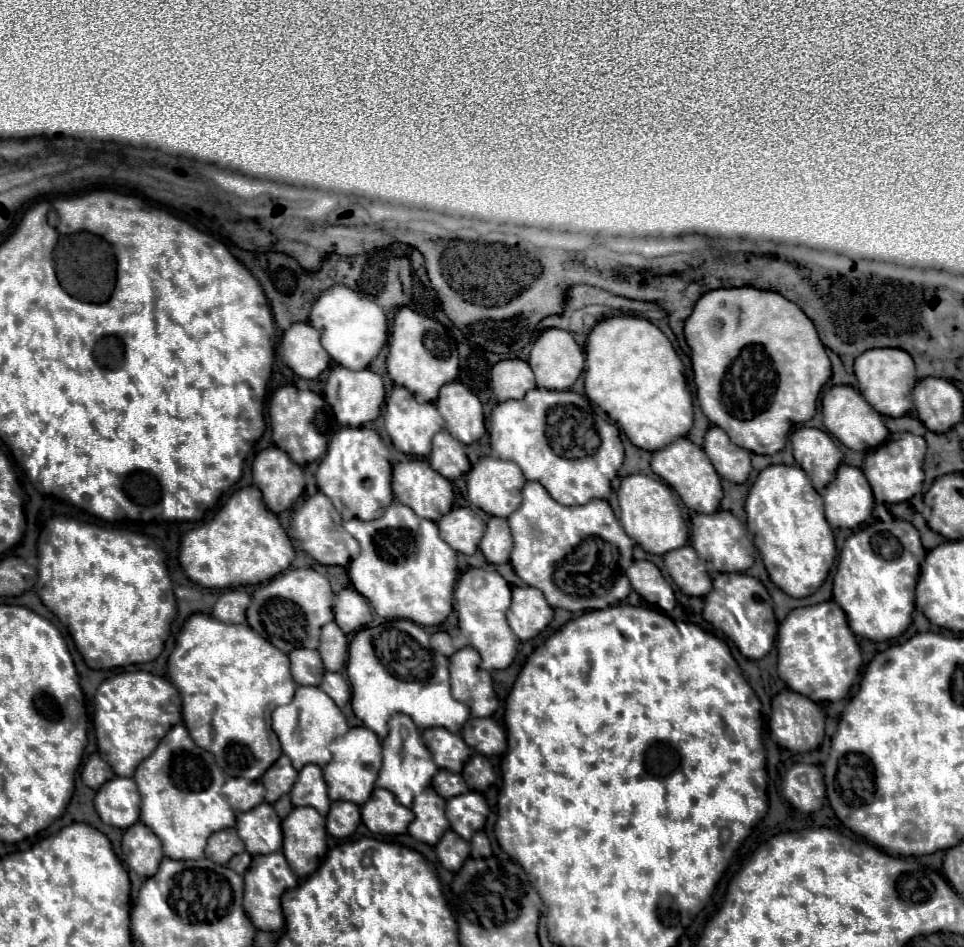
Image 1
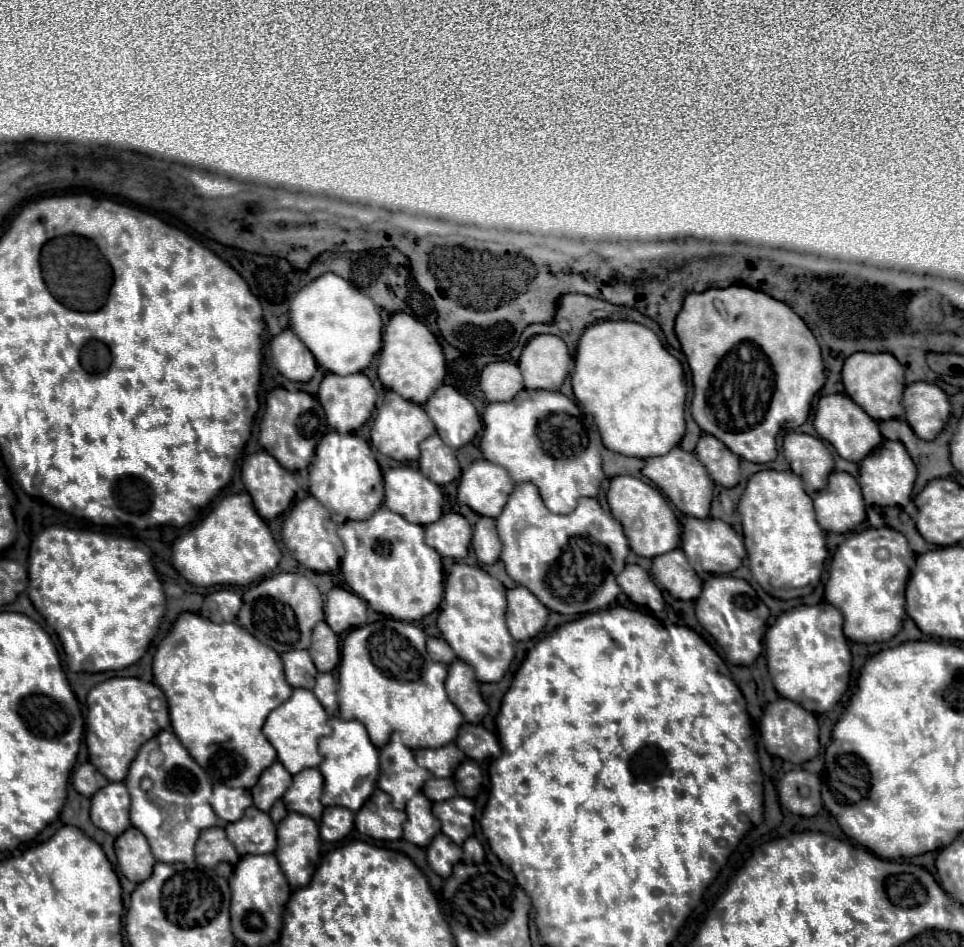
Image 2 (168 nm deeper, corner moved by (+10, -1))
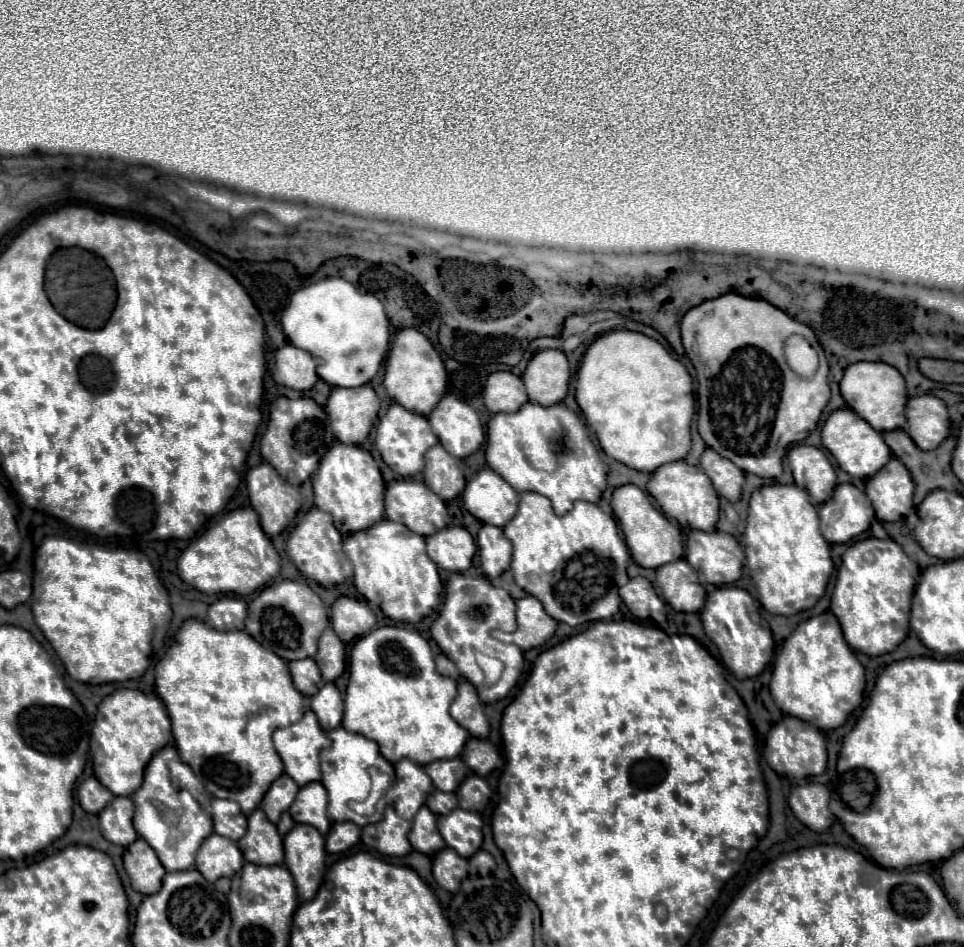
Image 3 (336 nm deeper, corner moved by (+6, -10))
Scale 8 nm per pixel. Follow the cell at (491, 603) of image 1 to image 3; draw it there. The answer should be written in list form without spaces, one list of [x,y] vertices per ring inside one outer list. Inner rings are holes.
[[[452,573],[445,583],[443,603],[439,608],[437,620],[431,626],[431,636],[439,644],[439,648],[457,664],[459,672],[471,684],[475,684],[483,704],[491,704],[505,698],[509,690],[515,686],[523,668],[523,650],[519,650],[519,646],[515,644],[507,644],[495,638],[495,632],[515,632],[513,598],[503,588],[495,588],[489,582],[485,582],[483,576]]]

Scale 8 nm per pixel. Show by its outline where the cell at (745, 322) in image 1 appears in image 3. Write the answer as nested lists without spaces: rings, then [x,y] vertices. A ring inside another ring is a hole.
[[[723,294],[719,298],[707,300],[695,308],[691,308],[681,320],[681,338],[689,360],[697,370],[697,394],[699,394],[699,412],[697,412],[697,428],[701,438],[709,448],[723,458],[735,462],[743,472],[751,472],[761,478],[777,478],[783,472],[783,456],[787,446],[793,442],[801,442],[815,430],[823,408],[831,398],[829,390],[829,366],[819,346],[813,330],[773,304],[757,298],[745,298],[741,294]],[[791,334],[803,336],[819,354],[819,370],[813,378],[803,378],[795,374],[785,362],[783,344]]]

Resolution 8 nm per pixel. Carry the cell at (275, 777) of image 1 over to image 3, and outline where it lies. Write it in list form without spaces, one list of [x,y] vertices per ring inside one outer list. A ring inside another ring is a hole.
[[[281,774],[267,790],[267,794],[261,800],[261,810],[267,814],[271,822],[279,822],[281,812],[285,812],[291,802],[295,800],[295,794],[299,792],[299,786],[287,776]]]

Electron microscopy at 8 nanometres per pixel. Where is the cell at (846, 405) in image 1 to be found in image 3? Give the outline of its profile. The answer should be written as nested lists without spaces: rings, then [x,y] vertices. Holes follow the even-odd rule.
[[[839,408],[829,414],[821,430],[821,442],[833,454],[841,470],[855,478],[869,478],[891,460],[891,450],[883,442],[881,434],[867,426],[867,422],[863,422],[863,418],[859,418],[851,408]]]

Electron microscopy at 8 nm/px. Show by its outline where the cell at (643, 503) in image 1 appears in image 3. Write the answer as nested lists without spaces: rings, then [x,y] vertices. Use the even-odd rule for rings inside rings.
[[[625,484],[613,490],[613,500],[611,500],[613,514],[618,520],[621,533],[629,546],[629,552],[633,560],[643,566],[643,568],[659,568],[667,562],[679,560],[683,556],[683,540],[679,526],[669,522],[661,510],[657,510],[645,492],[637,488],[635,484]]]

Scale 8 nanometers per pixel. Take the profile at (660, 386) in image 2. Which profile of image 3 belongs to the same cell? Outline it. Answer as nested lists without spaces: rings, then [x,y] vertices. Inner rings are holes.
[[[613,330],[593,340],[577,372],[575,398],[585,414],[587,424],[597,434],[603,452],[629,468],[655,472],[667,462],[683,460],[691,450],[689,426],[695,412],[693,380],[679,360],[675,360],[657,340],[645,334],[631,330]]]

